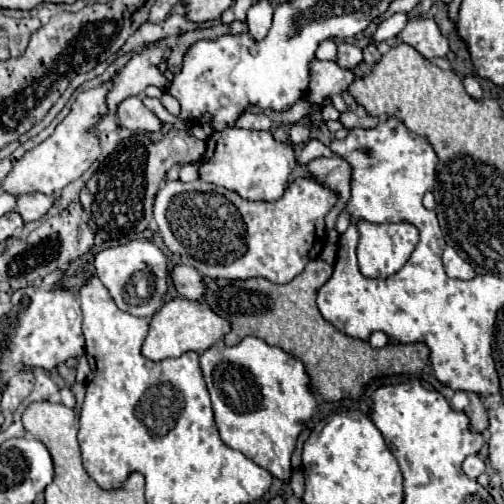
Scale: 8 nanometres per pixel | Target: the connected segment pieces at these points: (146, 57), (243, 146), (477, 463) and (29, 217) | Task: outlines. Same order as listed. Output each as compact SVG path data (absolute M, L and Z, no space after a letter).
M156 44L156 46L144 48L140 54L128 60L128 64L114 78L114 88L108 92L108 110L112 114L116 112L116 106L124 98L142 94L146 86L158 86L164 92L168 90L168 80L158 70L162 54L164 54L164 48Z
M224 128L222 132L214 132L206 140L206 152L196 166L204 182L236 190L248 200L272 202L284 194L288 176L294 170L296 162L292 146L274 140L270 132Z
M468 456L468 458L464 460L464 472L466 472L468 478L476 480L476 478L484 472L484 462L482 462L478 456Z
M22 194L16 198L16 212L22 216L24 222L32 222L42 218L48 208L54 204L54 200L58 198L58 194L52 196L44 196L44 194Z

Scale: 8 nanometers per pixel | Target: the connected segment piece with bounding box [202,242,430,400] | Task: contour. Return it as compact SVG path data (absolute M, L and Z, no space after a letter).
M326 244L320 258L312 260L308 268L296 280L290 280L288 284L272 284L270 280L264 278L248 278L248 280L212 280L212 278L202 278L204 280L204 302L222 318L230 322L230 332L224 336L224 344L234 346L238 344L244 336L256 336L262 338L264 342L282 348L284 352L296 356L300 362L304 362L306 372L310 376L310 386L316 394L320 394L324 400L342 400L342 398L358 398L358 392L364 390L364 386L374 378L374 376L390 376L390 374L414 374L420 376L424 366L428 366L428 346L422 342L410 342L410 344L394 344L388 342L384 348L372 348L370 342L366 340L356 340L352 336L344 336L344 332L332 328L328 324L318 308L316 308L316 292L320 286L326 284L326 280L332 276L332 266L336 260L336 244Z

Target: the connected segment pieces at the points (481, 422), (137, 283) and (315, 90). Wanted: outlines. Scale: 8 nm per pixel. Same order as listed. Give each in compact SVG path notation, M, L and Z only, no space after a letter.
M468 392L468 408L464 408L464 412L470 416L470 428L476 430L476 432L482 432L488 428L488 414L486 414L486 408L482 404L482 400L474 394L474 392Z
M132 240L114 248L106 248L96 254L94 268L96 276L100 276L100 282L106 286L112 300L122 312L150 318L166 300L164 294L168 290L170 270L166 264L166 256L150 240Z
M312 60L310 64L310 86L308 86L308 102L318 108L332 94L342 94L350 82L356 78L354 70L340 68L336 62Z

